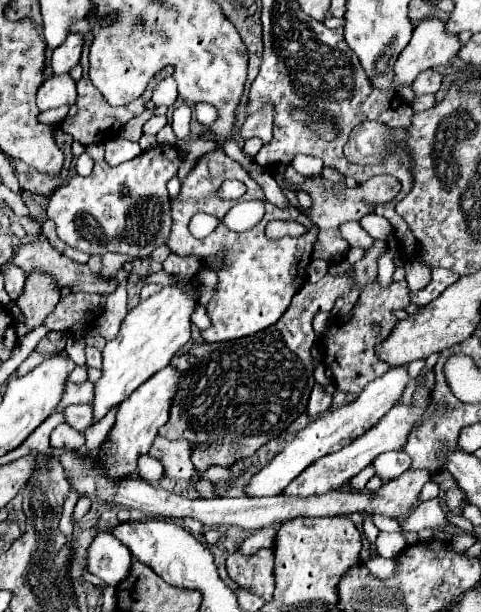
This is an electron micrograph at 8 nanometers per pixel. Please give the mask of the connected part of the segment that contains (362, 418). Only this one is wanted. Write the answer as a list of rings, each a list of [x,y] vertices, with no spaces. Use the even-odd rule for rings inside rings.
[[[394,367],[388,373],[384,373],[382,377],[370,381],[364,391],[360,393],[360,397],[356,397],[352,403],[346,403],[344,407],[330,411],[314,421],[308,423],[306,429],[298,431],[296,439],[286,443],[286,447],[270,461],[270,465],[266,465],[264,469],[260,469],[250,483],[244,487],[248,497],[268,497],[268,495],[280,495],[284,491],[284,487],[296,479],[308,465],[312,465],[312,461],[328,455],[328,453],[336,453],[342,447],[346,447],[348,443],[352,443],[354,439],[358,439],[360,435],[364,435],[364,431],[372,429],[394,405],[398,405],[402,401],[402,393],[406,389],[410,381],[410,375],[406,371],[406,367]]]

